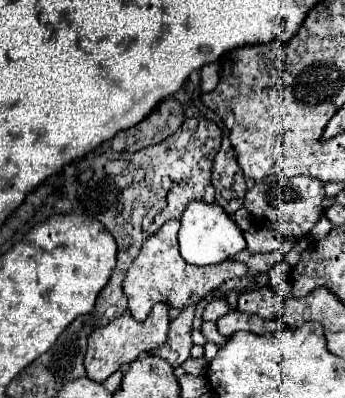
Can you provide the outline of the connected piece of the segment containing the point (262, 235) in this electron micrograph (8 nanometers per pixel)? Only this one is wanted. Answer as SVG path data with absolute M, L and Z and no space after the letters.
M252 227L244 233L246 249L250 253L268 253L282 247L284 237L278 231L272 231L270 227Z

